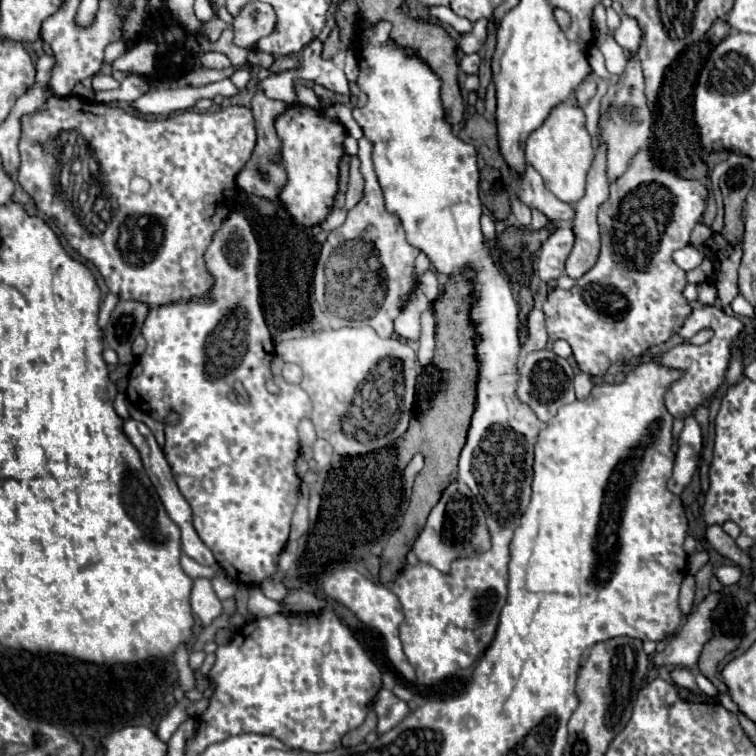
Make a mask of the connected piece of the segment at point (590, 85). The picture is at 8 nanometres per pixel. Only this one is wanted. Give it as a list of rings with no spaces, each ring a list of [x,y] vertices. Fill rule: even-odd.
[[[588,75],[584,81],[582,81],[582,85],[576,89],[576,103],[580,105],[580,107],[584,107],[588,101],[590,101],[590,97],[596,93],[596,79],[594,79],[594,75]]]

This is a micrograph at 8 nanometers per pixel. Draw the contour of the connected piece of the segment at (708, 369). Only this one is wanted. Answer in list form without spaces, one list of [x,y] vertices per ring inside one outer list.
[[[702,307],[702,309],[694,309],[692,313],[694,321],[710,321],[710,329],[714,329],[714,337],[704,343],[704,345],[692,345],[692,343],[684,343],[684,345],[676,345],[670,351],[664,353],[662,363],[668,367],[676,367],[682,369],[684,375],[682,379],[678,379],[668,391],[666,391],[666,409],[674,415],[674,417],[686,417],[692,415],[692,411],[706,403],[716,389],[724,383],[724,373],[730,361],[730,345],[732,341],[742,333],[744,325],[738,317],[734,315],[726,315],[722,309],[718,307]]]

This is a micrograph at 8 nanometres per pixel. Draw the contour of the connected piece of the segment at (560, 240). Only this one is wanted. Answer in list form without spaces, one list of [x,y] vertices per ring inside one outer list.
[[[560,227],[542,245],[544,251],[540,249],[538,255],[538,275],[542,281],[550,281],[564,273],[564,261],[574,245],[574,233],[570,227]]]

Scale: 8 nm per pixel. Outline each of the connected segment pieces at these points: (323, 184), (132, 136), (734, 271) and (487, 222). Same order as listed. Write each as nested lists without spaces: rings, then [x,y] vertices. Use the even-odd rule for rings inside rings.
[[[292,105],[288,107],[278,119],[276,119],[276,133],[280,137],[280,161],[284,161],[284,171],[288,175],[288,181],[284,189],[280,191],[280,203],[286,207],[286,211],[292,215],[292,219],[300,225],[318,225],[326,219],[328,211],[332,209],[334,195],[338,191],[338,161],[344,155],[342,141],[346,137],[346,129],[332,119],[326,119],[314,109]]]
[[[50,91],[44,109],[36,111],[34,115],[22,117],[20,125],[22,125],[22,135],[20,135],[20,159],[22,161],[20,161],[18,183],[34,199],[36,209],[54,221],[54,225],[60,229],[68,245],[76,253],[80,253],[84,259],[94,263],[94,267],[104,277],[110,293],[114,293],[120,299],[134,299],[146,305],[188,301],[192,297],[200,297],[200,293],[202,295],[208,293],[212,279],[206,273],[202,253],[208,247],[214,231],[220,227],[222,219],[230,213],[232,203],[234,203],[232,191],[236,195],[236,183],[234,183],[236,173],[248,163],[252,149],[256,145],[254,119],[248,107],[222,105],[216,111],[208,111],[208,113],[184,111],[168,119],[146,121],[116,105],[88,103],[76,95],[58,97],[54,91]],[[60,129],[80,129],[84,137],[78,131],[60,131]],[[52,141],[56,141],[60,147],[58,167],[56,167],[56,145],[52,145]],[[80,149],[86,149],[88,153],[92,151],[96,153],[96,161],[100,165],[98,183],[110,195],[116,211],[112,207],[100,207],[100,209],[96,207],[86,217],[80,213],[74,215],[72,213],[74,207],[70,207],[68,201],[60,201],[56,197],[56,185],[60,187],[60,197],[64,197],[64,185],[60,185],[60,169],[64,169],[64,165],[72,165]],[[136,177],[142,177],[148,181],[150,185],[148,193],[134,193],[130,189],[130,181]],[[228,187],[232,189],[230,193],[228,193]],[[218,207],[222,207],[222,217],[214,217]]]
[[[734,245],[734,253],[726,261],[722,261],[722,265],[720,265],[716,289],[718,289],[718,299],[720,299],[722,307],[728,307],[732,303],[732,299],[740,293],[738,291],[740,259],[742,259],[742,249],[738,245]]]
[[[483,214],[480,219],[480,224],[482,233],[488,237],[488,241],[494,241],[496,230],[493,218],[490,215]]]

